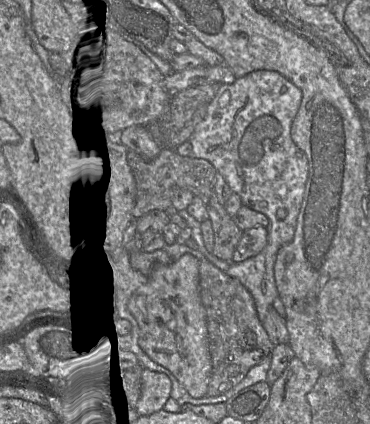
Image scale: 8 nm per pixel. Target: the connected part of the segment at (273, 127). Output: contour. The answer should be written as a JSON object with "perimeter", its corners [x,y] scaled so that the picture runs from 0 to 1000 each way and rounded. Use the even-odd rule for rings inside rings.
{"perimeter":[[[735,165],[684,167],[657,184],[641,184],[624,200],[592,205],[551,278],[508,330],[508,375],[565,382],[603,415],[624,450],[649,465],[659,486],[727,517],[716,585],[657,618],[622,620],[611,639],[678,691],[697,750],[711,762],[727,726],[754,700],[741,625],[757,585],[795,561],[835,413],[830,368],[786,323],[786,300],[814,248],[816,215]],[[754,491],[776,495],[768,519],[749,514]]]}

